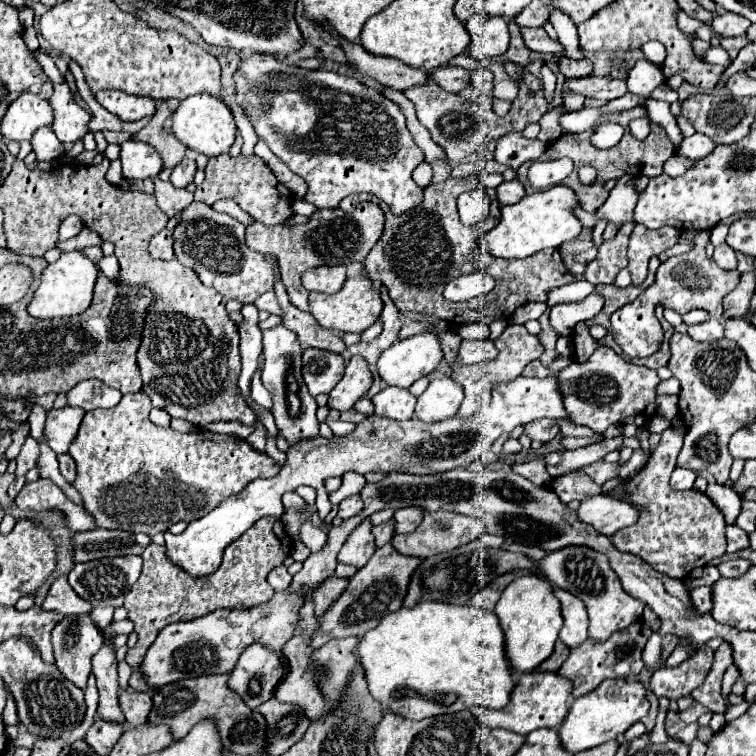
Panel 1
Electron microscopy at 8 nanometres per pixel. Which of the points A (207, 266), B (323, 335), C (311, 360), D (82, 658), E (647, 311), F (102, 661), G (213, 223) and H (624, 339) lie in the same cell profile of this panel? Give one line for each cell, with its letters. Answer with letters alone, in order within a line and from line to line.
A G
B
C
D
E H
F

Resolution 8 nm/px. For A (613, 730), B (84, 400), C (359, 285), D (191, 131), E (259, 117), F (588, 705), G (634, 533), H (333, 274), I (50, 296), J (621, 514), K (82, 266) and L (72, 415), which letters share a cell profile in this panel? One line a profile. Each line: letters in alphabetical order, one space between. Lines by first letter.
A F
B
C
D
E
G
H
I K
J
L

